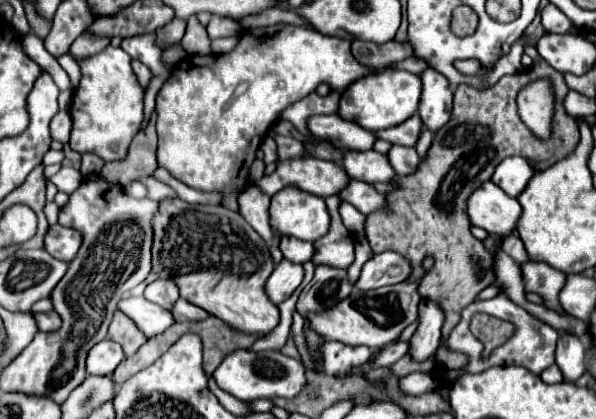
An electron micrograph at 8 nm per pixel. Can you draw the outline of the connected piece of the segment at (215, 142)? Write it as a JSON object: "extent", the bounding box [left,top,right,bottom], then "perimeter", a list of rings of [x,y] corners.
{"extent":[157,24,371,210],"perimeter":[[[277,24],[271,28],[251,28],[239,34],[237,46],[219,56],[191,56],[177,64],[173,76],[161,86],[157,94],[157,160],[159,166],[169,170],[183,184],[201,192],[223,192],[223,206],[237,210],[237,194],[247,186],[247,170],[255,160],[261,140],[267,136],[269,126],[279,118],[281,110],[289,104],[315,92],[319,84],[343,92],[351,82],[371,74],[353,54],[351,42],[329,38],[315,30]]]}

